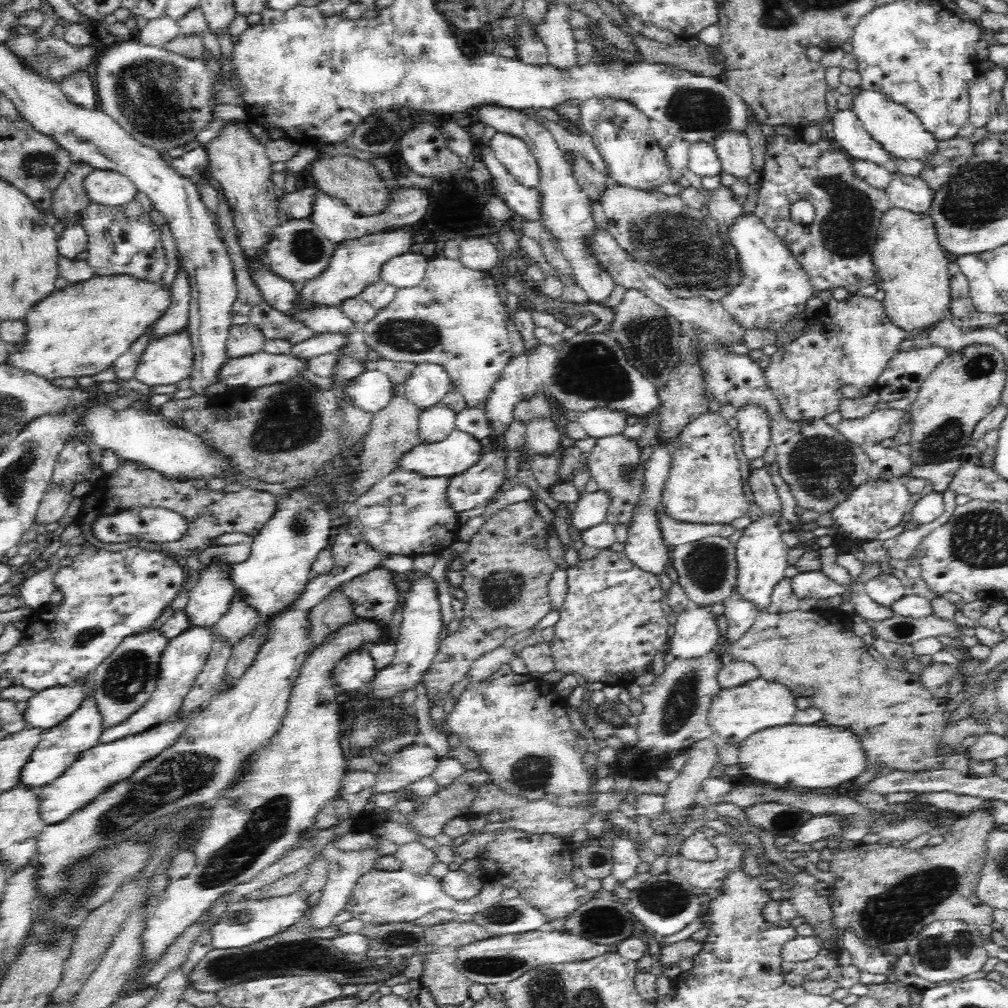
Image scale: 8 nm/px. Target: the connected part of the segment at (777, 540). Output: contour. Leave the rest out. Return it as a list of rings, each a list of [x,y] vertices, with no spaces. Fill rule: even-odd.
[[[781,509],[762,511],[758,520],[752,521],[743,529],[742,536],[735,544],[739,593],[756,604],[760,611],[771,603],[770,594],[774,586],[784,578],[784,570],[789,566],[790,547],[782,541],[783,532],[778,527],[781,519]]]

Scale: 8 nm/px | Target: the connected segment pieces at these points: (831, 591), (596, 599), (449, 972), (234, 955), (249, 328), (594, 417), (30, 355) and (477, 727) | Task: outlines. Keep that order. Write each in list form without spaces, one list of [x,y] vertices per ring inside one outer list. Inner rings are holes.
[[[822,571],[799,572],[791,578],[792,593],[799,600],[813,598],[814,600],[828,600],[832,596],[842,594],[846,587],[832,581]]]
[[[611,549],[600,550],[592,559],[579,559],[576,564],[569,566],[566,564],[567,580],[566,580],[566,596],[562,600],[562,604],[558,609],[560,618],[554,624],[555,634],[550,641],[550,656],[554,661],[554,670],[562,672],[564,676],[575,676],[578,678],[585,678],[587,682],[602,682],[605,686],[620,686],[627,688],[634,683],[638,676],[645,674],[646,667],[648,667],[654,656],[663,650],[665,642],[667,641],[666,630],[668,629],[668,621],[664,610],[660,607],[660,599],[662,596],[662,586],[658,581],[657,574],[646,572],[645,569],[640,568],[629,560],[626,551],[616,552]]]
[[[450,921],[446,924],[437,924],[429,926],[424,930],[424,938],[426,942],[427,962],[424,964],[425,969],[419,982],[422,986],[430,990],[432,998],[436,1004],[452,1004],[452,1006],[460,1006],[468,1000],[468,988],[472,984],[468,978],[465,978],[456,971],[454,966],[454,952],[458,946],[470,944],[476,941],[488,939],[486,929],[479,924],[468,922]]]
[[[288,927],[274,936],[233,949],[212,949],[206,953],[188,973],[187,980],[198,992],[217,993],[252,980],[280,978],[280,976],[313,976],[338,981],[342,986],[354,984],[358,988],[368,984],[393,985],[405,981],[405,966],[397,964],[388,956],[370,957],[367,954],[352,954],[336,948],[333,939],[310,938],[304,932]]]
[[[250,323],[232,325],[227,341],[227,354],[230,360],[258,356],[260,352],[263,352],[265,343],[264,335]]]
[[[598,406],[581,412],[577,421],[586,430],[588,436],[598,438],[622,435],[627,423],[627,416],[620,411]]]
[[[95,275],[93,278],[82,283],[70,283],[64,290],[57,291],[56,294],[44,299],[29,312],[27,316],[26,346],[24,346],[24,350],[20,350],[20,352],[13,352],[8,364],[12,364],[18,368],[25,368],[28,372],[46,377],[48,380],[53,380],[53,378],[66,378],[66,376],[94,376],[94,374],[98,374],[98,372],[102,372],[102,370],[112,368],[116,360],[126,355],[126,352],[129,352],[130,348],[142,338],[141,336],[144,336],[150,328],[153,328],[166,312],[169,311],[169,308],[173,306],[173,295],[174,282],[165,284],[165,282],[162,281],[148,281],[129,275]]]
[[[504,665],[490,677],[480,680],[480,682],[472,681],[466,690],[464,690],[464,692],[456,698],[456,702],[454,702],[452,710],[446,714],[444,724],[440,724],[440,726],[436,724],[435,726],[436,730],[440,733],[444,732],[446,735],[458,735],[460,737],[461,744],[468,746],[468,748],[470,748],[479,759],[479,767],[492,773],[491,783],[505,788],[510,794],[520,794],[528,800],[547,800],[557,804],[558,806],[576,807],[581,801],[589,800],[591,793],[593,793],[595,797],[594,792],[589,792],[589,790],[591,786],[593,787],[593,784],[596,781],[592,780],[592,775],[586,770],[583,764],[583,757],[585,756],[585,753],[590,750],[589,744],[591,738],[586,733],[579,733],[572,730],[572,725],[566,712],[567,706],[567,700],[559,696],[553,689],[553,686],[549,683],[540,680],[539,677],[534,675],[518,675],[512,672],[508,665]]]

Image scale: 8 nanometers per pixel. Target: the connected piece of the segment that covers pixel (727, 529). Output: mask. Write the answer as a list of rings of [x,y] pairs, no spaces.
[[[664,510],[660,511],[661,525],[663,528],[663,536],[665,541],[671,548],[680,546],[681,544],[690,544],[698,542],[705,538],[728,538],[734,534],[735,528],[730,524],[715,525],[715,524],[686,524],[676,523]]]

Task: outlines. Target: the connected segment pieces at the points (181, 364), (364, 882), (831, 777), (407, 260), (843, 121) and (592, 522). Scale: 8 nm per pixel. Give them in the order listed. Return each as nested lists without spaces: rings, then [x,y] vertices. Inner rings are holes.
[[[187,333],[166,336],[152,342],[140,358],[135,378],[146,386],[170,386],[190,376],[194,363]]]
[[[372,869],[358,878],[350,890],[348,902],[342,910],[350,912],[351,918],[381,927],[385,924],[412,923],[425,914],[446,910],[450,914],[476,914],[494,907],[501,899],[503,886],[496,881],[484,881],[476,896],[468,900],[456,900],[442,890],[440,879],[430,873],[414,873],[409,869]]]
[[[785,726],[766,728],[750,734],[739,746],[738,763],[743,775],[785,789],[833,791],[842,782],[865,772],[867,757],[857,739],[836,727]]]
[[[408,252],[386,263],[382,268],[381,281],[398,291],[416,288],[426,278],[427,262],[430,258]]]
[[[850,109],[839,110],[833,116],[834,140],[850,154],[851,158],[867,160],[879,167],[890,170],[896,156],[890,154],[877,140],[868,134],[858,117]]]
[[[604,489],[582,493],[571,515],[571,529],[585,531],[593,526],[606,523],[611,504],[612,495]]]

